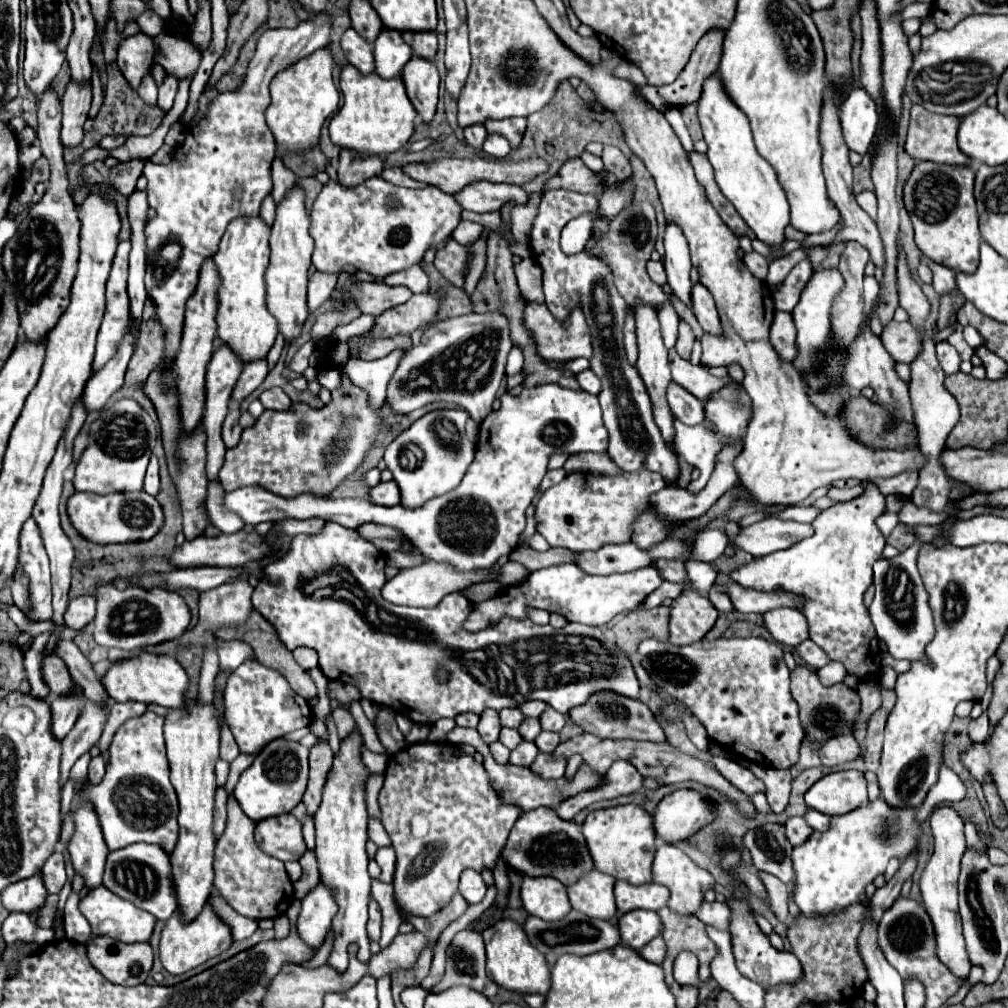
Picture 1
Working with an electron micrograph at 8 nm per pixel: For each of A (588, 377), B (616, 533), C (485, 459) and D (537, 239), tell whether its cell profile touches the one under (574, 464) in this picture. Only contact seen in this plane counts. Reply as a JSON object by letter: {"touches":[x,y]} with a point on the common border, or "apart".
{"A":"apart","B":{"touches":[594,474]},"C":{"touches":[587,451]},"D":{"touches":[614,462]}}

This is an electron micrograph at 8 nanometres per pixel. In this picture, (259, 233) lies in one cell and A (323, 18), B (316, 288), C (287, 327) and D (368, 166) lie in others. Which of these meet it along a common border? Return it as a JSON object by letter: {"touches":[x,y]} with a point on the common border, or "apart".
{"A":{"touches":[228,224]},"B":"apart","C":{"touches":[266,282]},"D":"apart"}

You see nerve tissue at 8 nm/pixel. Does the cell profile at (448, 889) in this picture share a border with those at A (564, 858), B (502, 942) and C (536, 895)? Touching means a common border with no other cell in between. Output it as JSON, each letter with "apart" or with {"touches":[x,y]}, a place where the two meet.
{"A":{"touches":[509,833]},"B":"apart","C":"apart"}

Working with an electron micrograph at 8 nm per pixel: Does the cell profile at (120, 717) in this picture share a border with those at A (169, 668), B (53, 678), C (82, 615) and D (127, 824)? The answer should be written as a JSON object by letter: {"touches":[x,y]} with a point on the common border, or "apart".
{"A":{"touches":[129,701]},"B":"apart","C":"apart","D":{"touches":[122,725]}}

